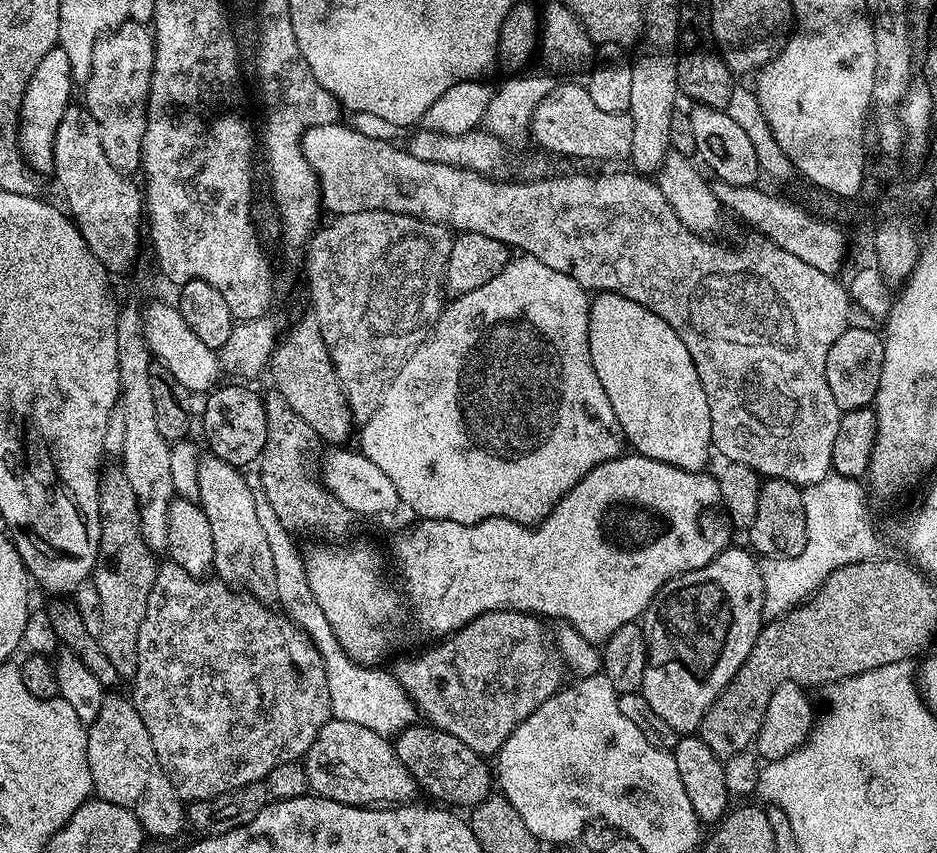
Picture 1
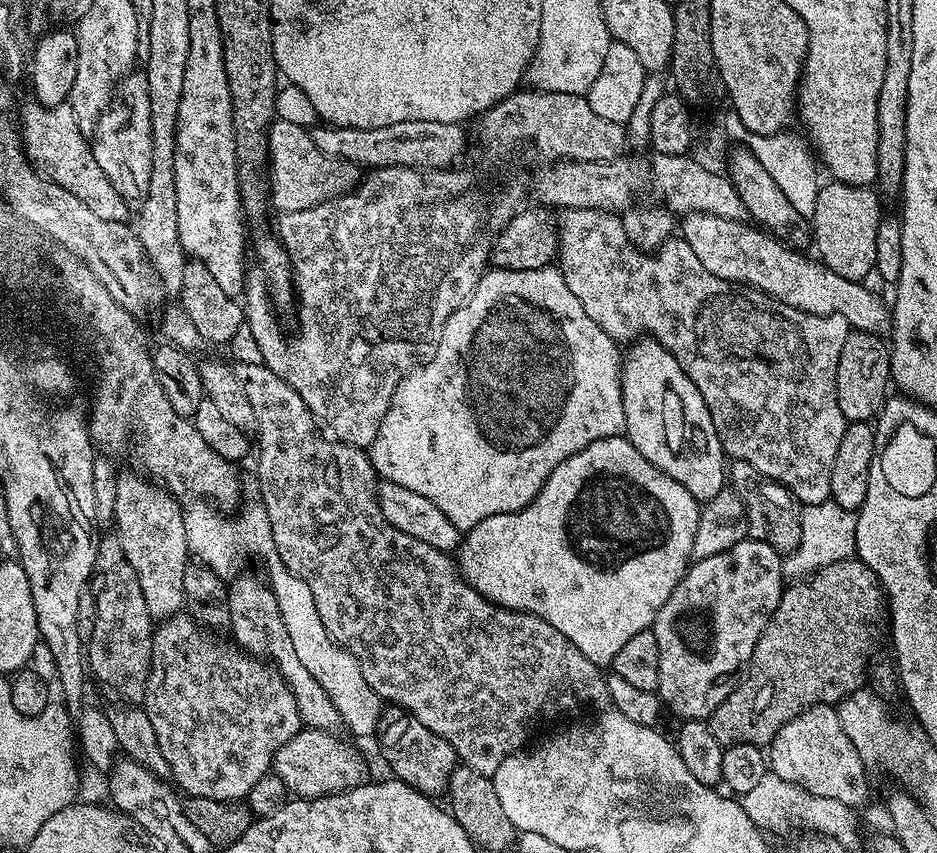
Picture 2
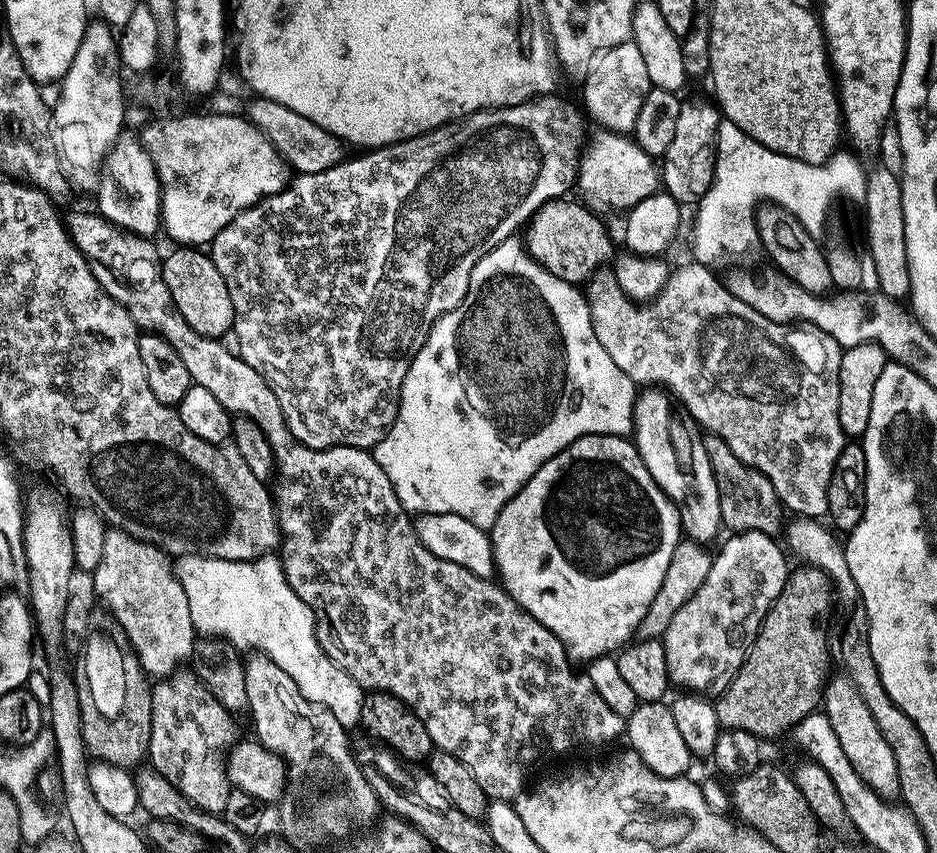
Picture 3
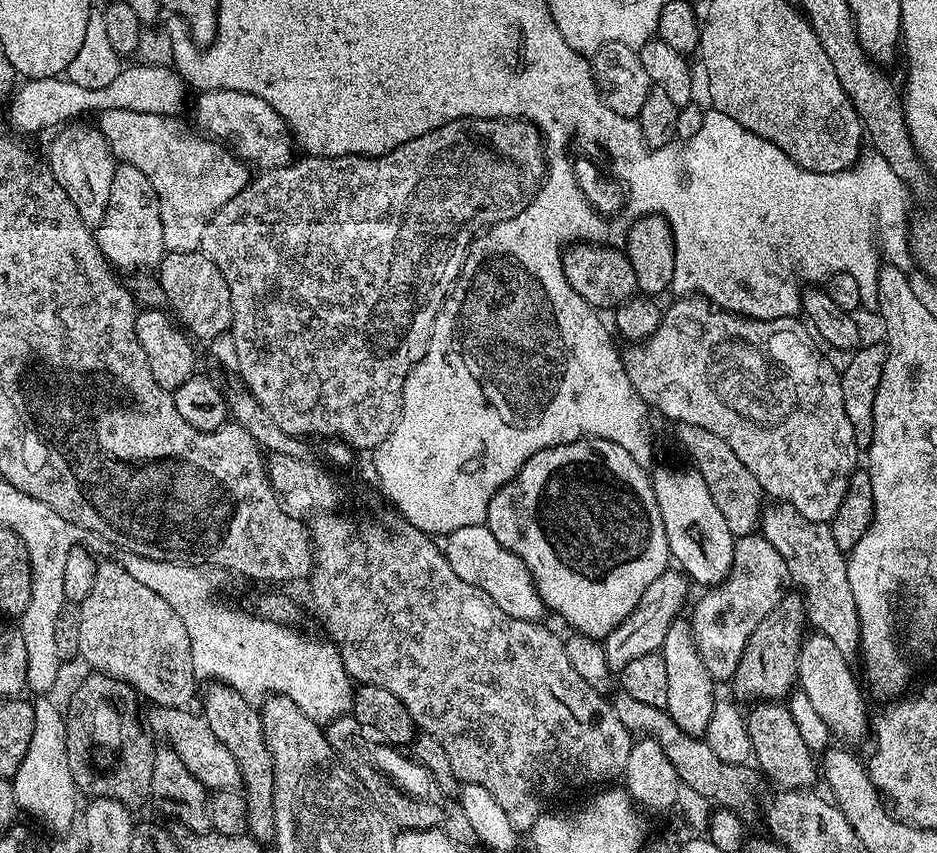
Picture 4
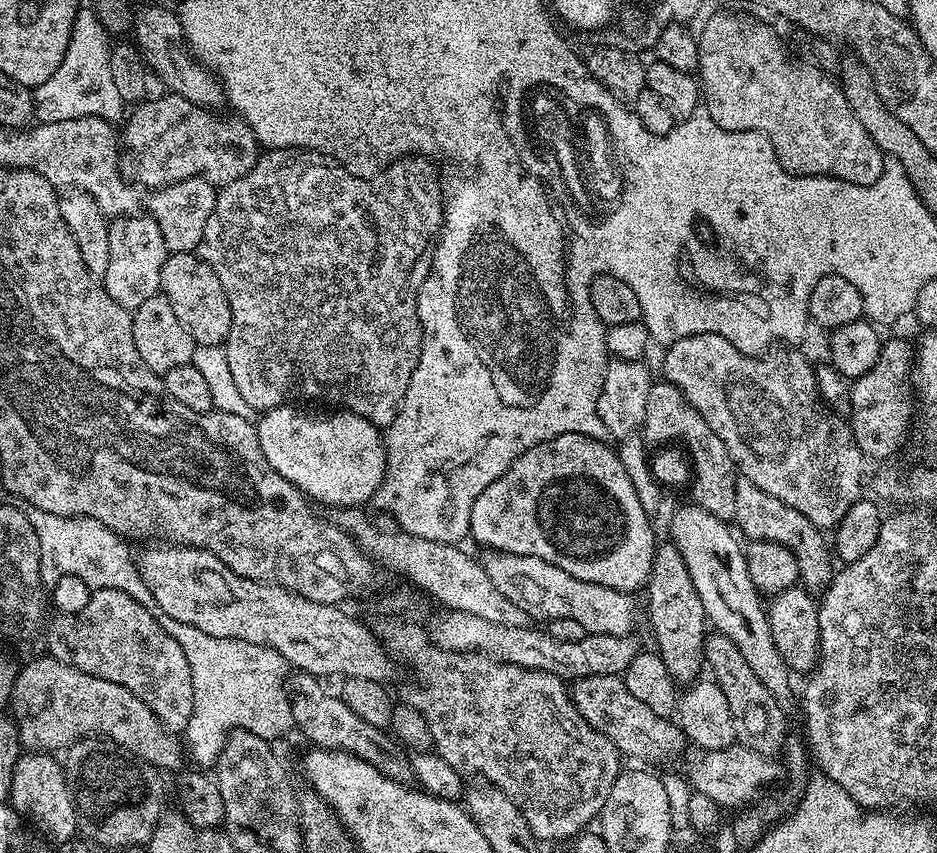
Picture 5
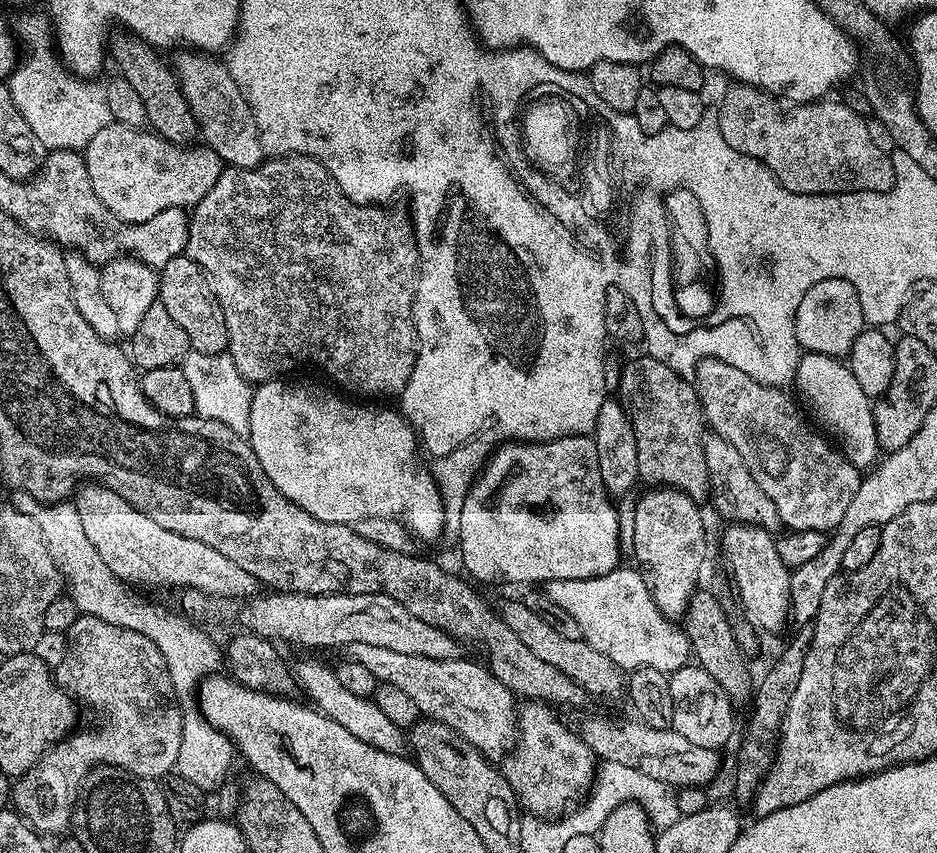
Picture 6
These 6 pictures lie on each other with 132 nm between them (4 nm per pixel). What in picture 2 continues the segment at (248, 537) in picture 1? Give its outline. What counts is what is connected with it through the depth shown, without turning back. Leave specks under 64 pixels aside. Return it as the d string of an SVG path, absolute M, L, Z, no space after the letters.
M240 574L228 584L230 633L232 632L233 636L231 639L248 655L263 658L280 673L294 694L301 721L307 727L325 730L339 729L342 721L334 702L330 702L326 690L322 690L322 686L318 686L314 674L310 674L310 670L306 670L306 666L302 666L298 654L294 654L294 642L290 642L290 634L286 634L286 622L282 622L276 595L272 593L271 587L263 579L261 580L256 576Z

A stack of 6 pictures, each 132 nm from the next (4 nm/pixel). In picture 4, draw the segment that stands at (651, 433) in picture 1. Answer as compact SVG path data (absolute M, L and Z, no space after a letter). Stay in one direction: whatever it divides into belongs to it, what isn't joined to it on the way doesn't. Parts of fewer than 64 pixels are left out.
M695 467L660 468L651 473L654 494L658 498L658 510L662 510L662 522L666 526L666 542L679 571L703 586L720 584L728 577L734 562L737 537L730 534L726 518L714 506L714 497L706 490L706 482Z

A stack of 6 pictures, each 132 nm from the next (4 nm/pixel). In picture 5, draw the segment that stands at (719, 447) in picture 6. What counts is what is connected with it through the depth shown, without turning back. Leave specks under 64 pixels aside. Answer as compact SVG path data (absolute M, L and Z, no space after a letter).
M743 478L737 479L736 482L734 514L736 515L735 523L740 524L739 531L741 533L744 531L748 535L749 541L778 542L782 546L786 546L786 550L790 550L794 554L794 558L798 558L799 583L803 587L809 590L817 590L816 588L824 590L832 583L834 552L830 547L829 537L827 540L824 537L827 536L825 529L814 526L814 522L810 522L810 518L806 518L806 514L798 514L798 510L794 510L794 506L786 506L786 502L766 494L766 490L754 486L754 482Z

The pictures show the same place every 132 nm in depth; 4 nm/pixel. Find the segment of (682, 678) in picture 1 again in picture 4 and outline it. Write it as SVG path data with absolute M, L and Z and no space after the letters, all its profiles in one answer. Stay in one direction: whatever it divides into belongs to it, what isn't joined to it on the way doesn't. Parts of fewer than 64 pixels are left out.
M762 534L737 539L734 562L728 577L720 584L711 585L705 591L708 593L693 606L690 615L698 654L702 654L702 662L706 662L706 670L710 670L713 680L731 681L732 675L738 670L742 650L746 650L746 642L750 634L754 634L754 626L758 626L758 622L762 622L762 618L766 618L766 614L778 606L789 584L782 554L778 554L778 550L774 550L774 546L770 546Z

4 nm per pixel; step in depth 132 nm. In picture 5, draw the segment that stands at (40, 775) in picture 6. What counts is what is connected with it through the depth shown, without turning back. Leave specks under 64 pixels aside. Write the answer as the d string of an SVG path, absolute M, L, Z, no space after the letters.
M97 588L76 625L76 645L72 647L72 663L94 678L118 682L126 686L166 727L177 734L188 727L194 710L194 686L190 678L190 662L182 654L182 646L160 625L152 608L144 608L117 588Z

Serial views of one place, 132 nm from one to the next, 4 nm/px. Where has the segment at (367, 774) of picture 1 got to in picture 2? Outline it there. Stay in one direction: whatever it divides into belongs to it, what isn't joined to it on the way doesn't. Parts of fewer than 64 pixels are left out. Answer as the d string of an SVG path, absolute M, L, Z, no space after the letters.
M301 727L290 742L276 751L272 759L271 771L288 788L293 797L317 800L320 796L330 796L334 792L344 792L365 783L368 768L360 757L360 752L352 744L336 737L337 733L323 728Z

